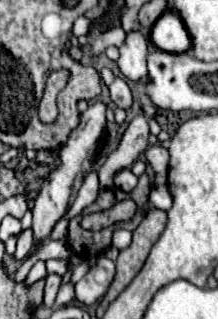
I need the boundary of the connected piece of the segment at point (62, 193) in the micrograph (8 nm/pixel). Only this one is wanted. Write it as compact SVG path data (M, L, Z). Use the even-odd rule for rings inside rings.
M94 102L82 114L80 126L76 128L76 132L72 132L68 144L64 144L64 148L60 150L60 166L56 168L56 172L50 172L48 180L42 184L40 196L34 200L36 202L36 206L34 206L34 238L50 238L56 222L66 214L72 184L74 184L76 176L82 172L84 160L88 160L90 154L94 152L94 148L98 146L98 142L104 134L104 128L106 128L106 104Z

